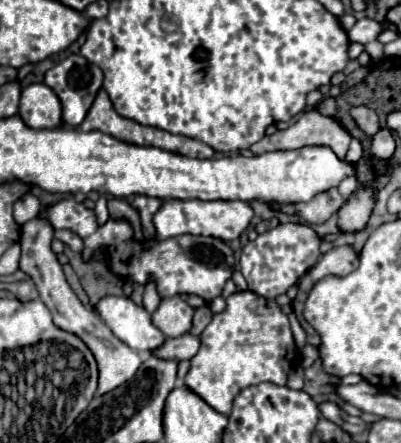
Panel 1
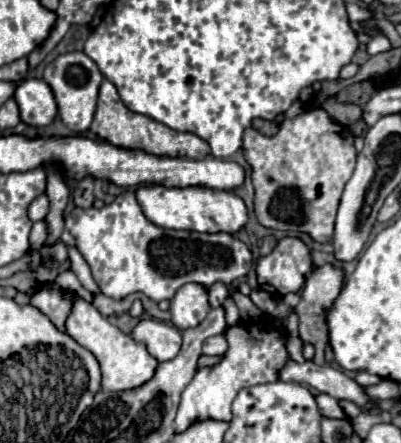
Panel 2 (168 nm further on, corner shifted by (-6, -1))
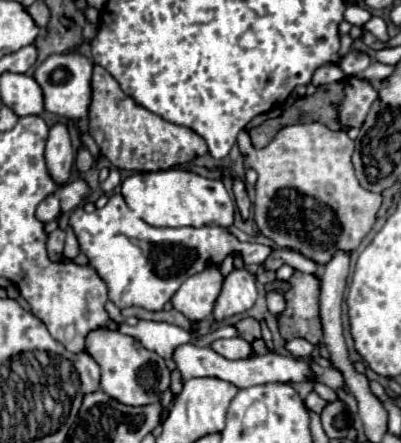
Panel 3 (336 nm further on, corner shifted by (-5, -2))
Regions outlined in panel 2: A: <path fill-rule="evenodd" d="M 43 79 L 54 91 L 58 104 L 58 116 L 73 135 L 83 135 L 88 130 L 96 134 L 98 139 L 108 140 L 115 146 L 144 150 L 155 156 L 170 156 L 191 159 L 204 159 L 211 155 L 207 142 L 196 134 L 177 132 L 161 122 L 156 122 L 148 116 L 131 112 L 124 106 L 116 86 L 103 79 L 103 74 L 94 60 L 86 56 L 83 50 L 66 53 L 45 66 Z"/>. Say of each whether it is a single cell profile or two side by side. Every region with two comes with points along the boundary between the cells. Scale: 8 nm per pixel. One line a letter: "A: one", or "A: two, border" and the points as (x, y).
A: two, border (103, 79), (98, 89), (96, 106), (88, 127), (89, 129)

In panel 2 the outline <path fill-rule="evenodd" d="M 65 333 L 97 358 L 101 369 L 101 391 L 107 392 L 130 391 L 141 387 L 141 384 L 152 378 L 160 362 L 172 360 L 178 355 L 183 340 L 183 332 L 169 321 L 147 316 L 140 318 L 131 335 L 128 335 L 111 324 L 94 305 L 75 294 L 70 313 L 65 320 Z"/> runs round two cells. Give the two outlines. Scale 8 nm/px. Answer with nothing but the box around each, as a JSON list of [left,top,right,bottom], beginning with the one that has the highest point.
[[65,294,158,391],[131,316,183,363]]

